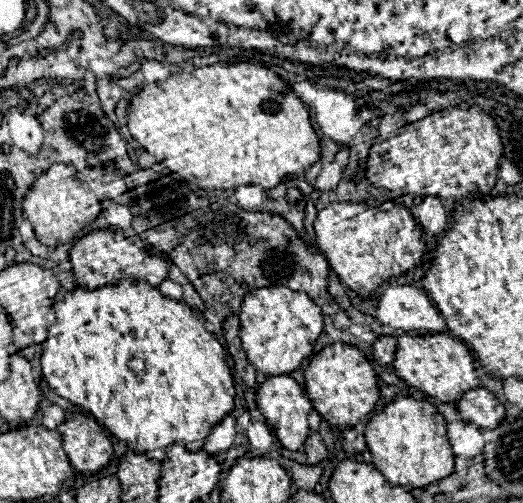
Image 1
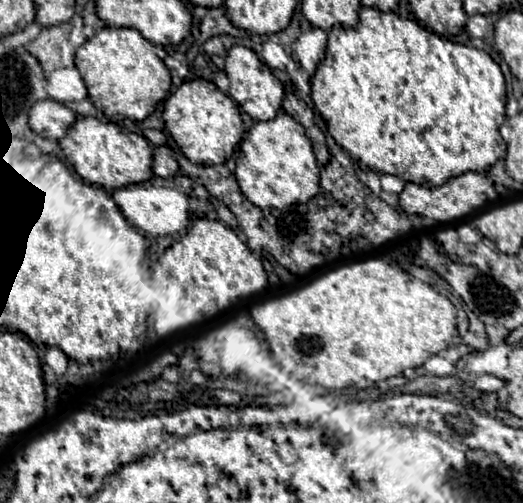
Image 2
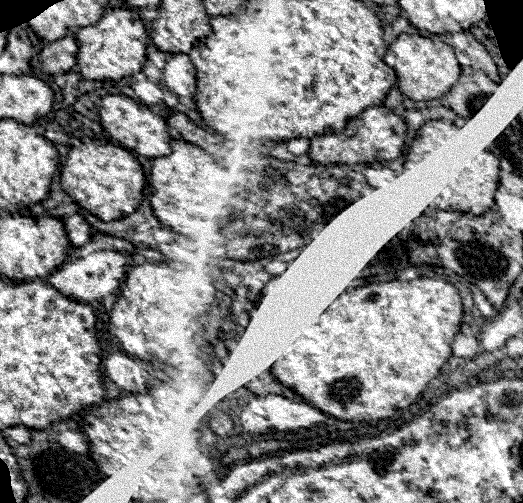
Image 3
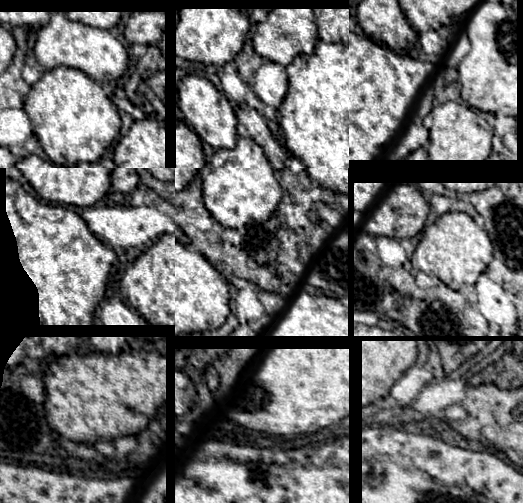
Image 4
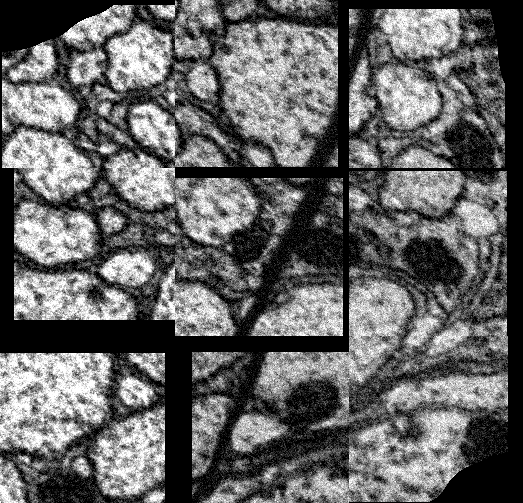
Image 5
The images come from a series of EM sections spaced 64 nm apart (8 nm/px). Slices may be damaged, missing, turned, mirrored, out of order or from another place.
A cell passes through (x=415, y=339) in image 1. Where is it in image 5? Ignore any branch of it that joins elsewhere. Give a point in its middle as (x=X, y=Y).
(x=49, y=236)

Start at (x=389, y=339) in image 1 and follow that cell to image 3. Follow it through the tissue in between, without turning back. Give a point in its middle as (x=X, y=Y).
(x=78, y=229)

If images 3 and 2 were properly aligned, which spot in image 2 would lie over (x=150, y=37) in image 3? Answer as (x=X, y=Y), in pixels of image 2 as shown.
(x=297, y=4)

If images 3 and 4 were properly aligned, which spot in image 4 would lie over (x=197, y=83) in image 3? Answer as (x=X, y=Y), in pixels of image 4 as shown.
(x=284, y=95)

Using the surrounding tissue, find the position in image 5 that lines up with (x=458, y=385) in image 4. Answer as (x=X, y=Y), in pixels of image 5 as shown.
(x=467, y=322)

